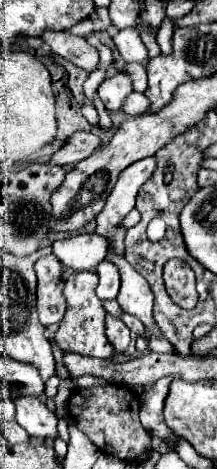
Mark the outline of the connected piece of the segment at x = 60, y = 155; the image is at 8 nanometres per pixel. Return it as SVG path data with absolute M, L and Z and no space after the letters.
M76 132L72 134L50 158L52 164L68 166L68 164L78 164L86 156L90 156L96 148L100 146L100 138L92 132Z

